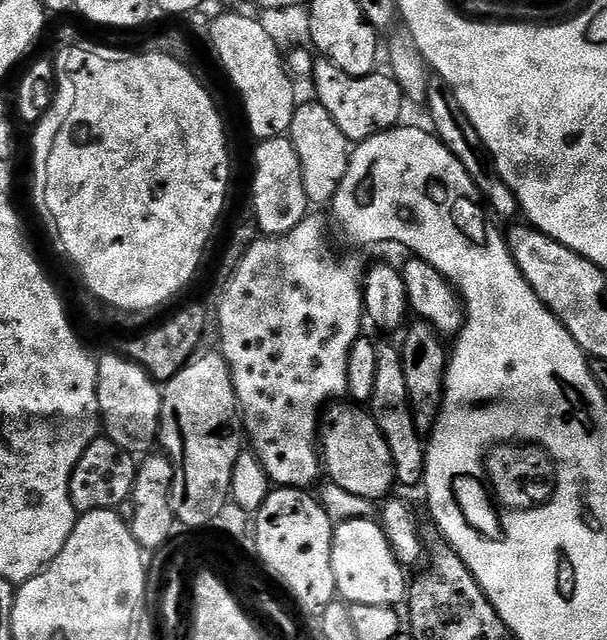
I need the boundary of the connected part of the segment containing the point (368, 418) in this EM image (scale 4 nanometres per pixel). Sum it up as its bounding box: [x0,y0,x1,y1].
[318,406,397,502]

